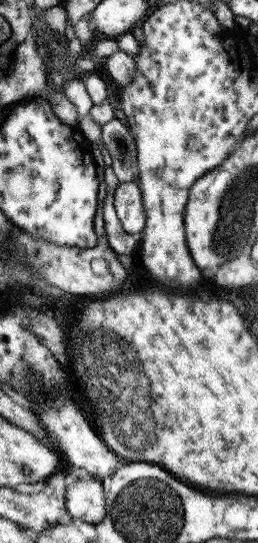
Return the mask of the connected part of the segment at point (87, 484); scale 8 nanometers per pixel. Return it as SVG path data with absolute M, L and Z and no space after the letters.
M81 477L65 493L69 519L97 524L106 516L103 481L97 477Z

